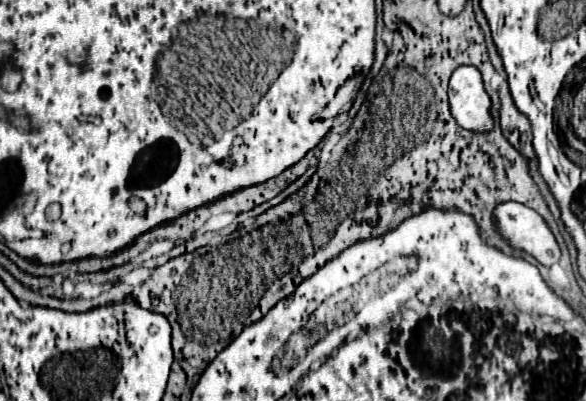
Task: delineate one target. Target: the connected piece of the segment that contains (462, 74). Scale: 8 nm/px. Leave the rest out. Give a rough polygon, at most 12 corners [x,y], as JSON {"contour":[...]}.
{"contour":[[479,69],[449,77],[449,107],[469,131],[489,131],[489,95]]}

